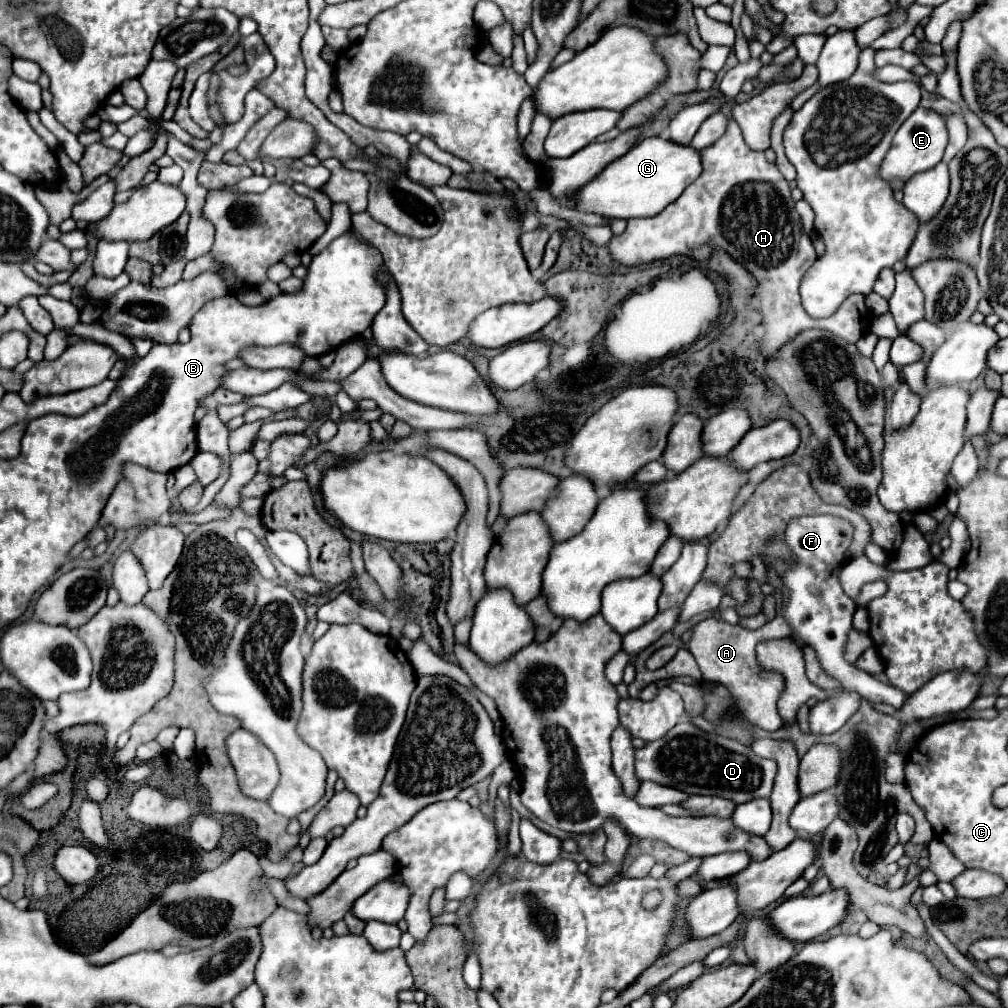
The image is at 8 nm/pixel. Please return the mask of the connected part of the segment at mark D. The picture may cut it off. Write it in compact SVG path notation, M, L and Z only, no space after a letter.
M689 721L677 723L665 737L645 743L645 747L635 751L635 777L639 781L677 787L689 795L717 795L735 803L769 797L775 775L777 763L773 759L761 759L753 755L751 747L729 737L705 733Z

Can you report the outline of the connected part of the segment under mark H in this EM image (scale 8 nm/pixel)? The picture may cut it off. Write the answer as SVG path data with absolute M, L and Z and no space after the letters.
M733 119L729 121L729 131L713 143L713 147L701 149L701 157L703 173L677 201L653 217L629 219L627 229L609 241L613 259L623 265L649 263L671 255L707 259L711 249L719 247L761 283L757 299L765 327L765 343L761 345L763 357L773 355L773 351L779 351L789 339L793 339L793 335L797 335L797 331L809 327L833 331L849 343L855 343L867 327L869 309L863 295L851 295L837 313L827 319L809 317L801 305L799 283L815 263L817 253L801 227L801 217L795 211L789 183L779 169L765 159L763 151L747 147L741 129Z

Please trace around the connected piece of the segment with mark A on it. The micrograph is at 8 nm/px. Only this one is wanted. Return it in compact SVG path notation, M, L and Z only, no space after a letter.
M777 609L775 619L764 626L751 631L739 625L717 621L715 617L707 617L693 627L693 637L687 643L687 649L697 659L703 679L725 685L731 691L733 699L737 701L741 713L745 713L749 723L759 725L765 731L777 731L783 725L783 720L775 705L783 691L783 677L779 673L763 671L757 667L755 647L764 637L767 637L767 634L776 634L776 638L789 637L792 635L792 629L782 616L780 609Z

